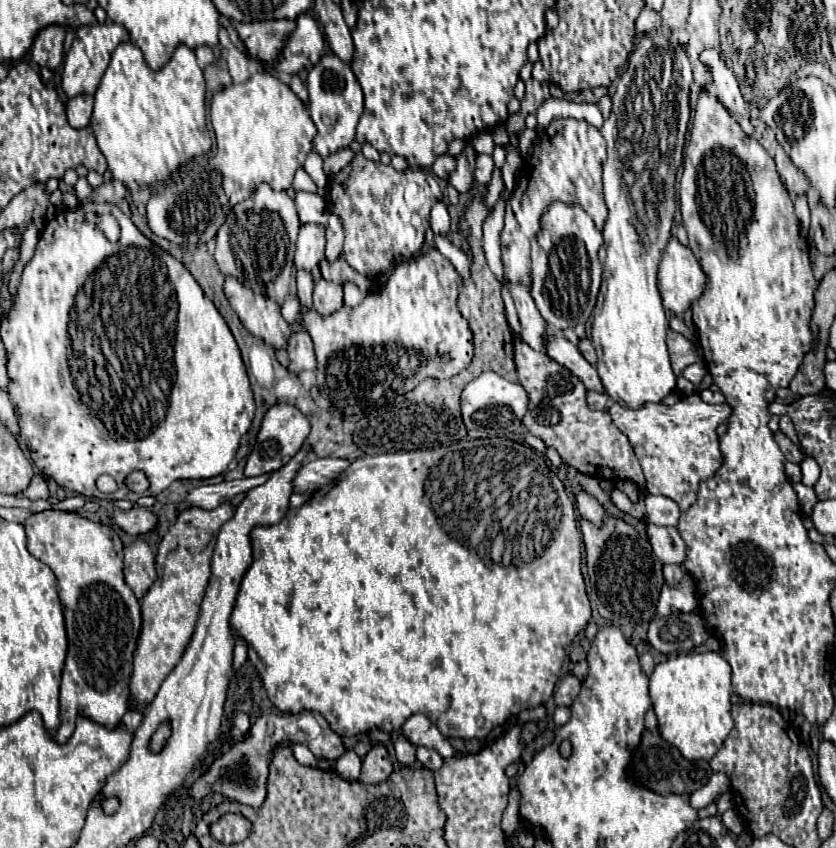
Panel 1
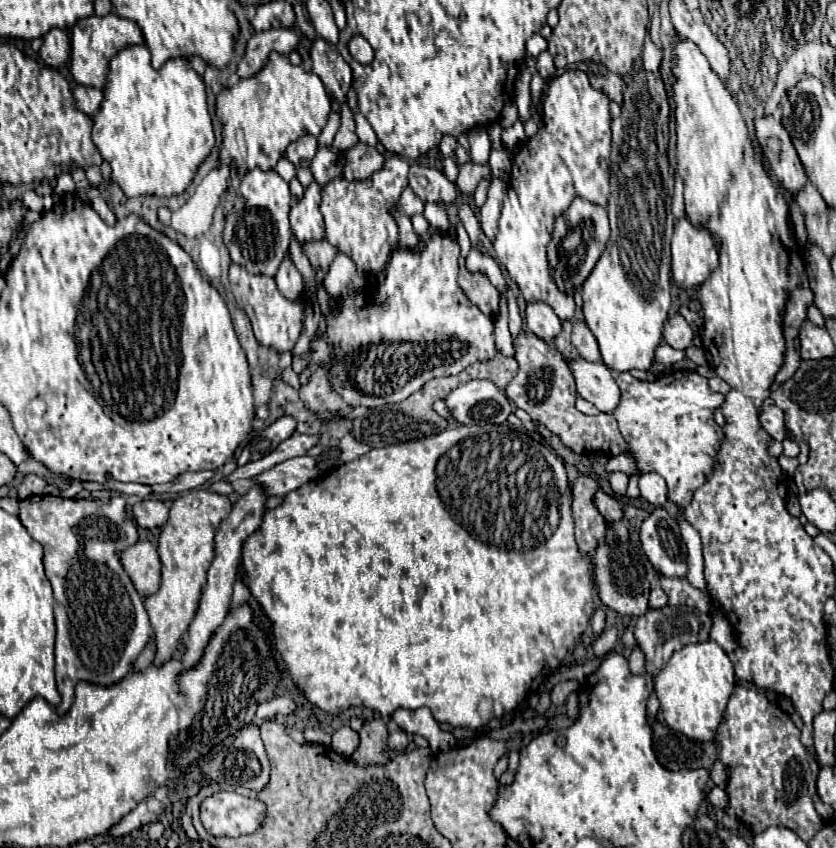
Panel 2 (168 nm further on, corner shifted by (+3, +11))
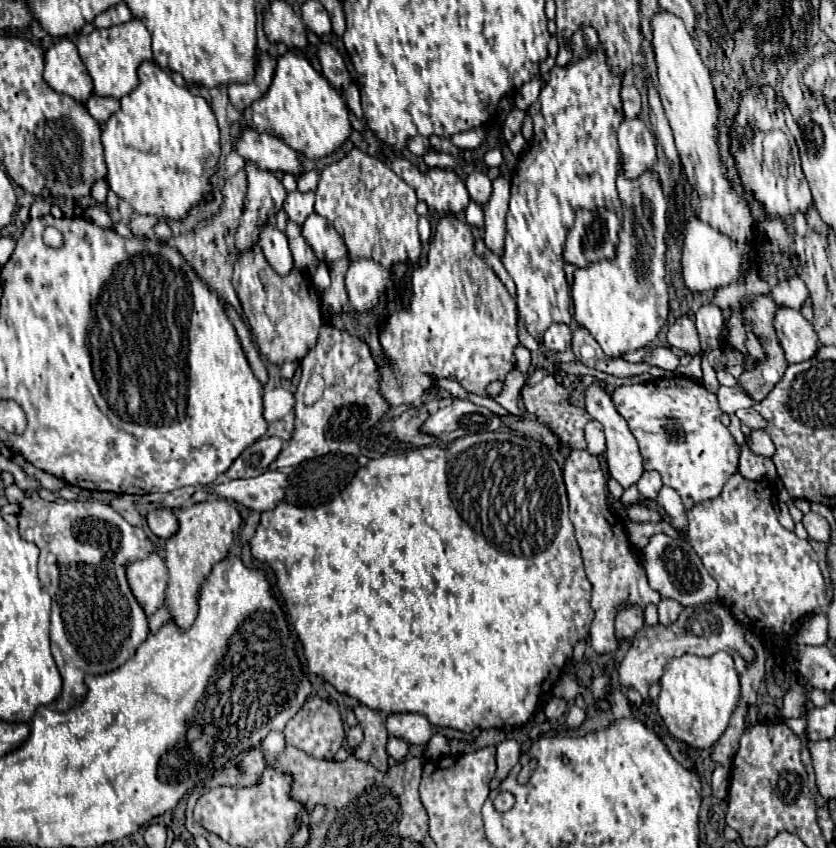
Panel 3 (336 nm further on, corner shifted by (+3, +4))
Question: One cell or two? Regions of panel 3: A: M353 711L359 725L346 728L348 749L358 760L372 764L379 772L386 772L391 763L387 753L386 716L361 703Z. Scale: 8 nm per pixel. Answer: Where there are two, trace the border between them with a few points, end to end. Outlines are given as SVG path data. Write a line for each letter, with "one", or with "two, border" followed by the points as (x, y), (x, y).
A: two, border (359, 724), (362, 729), (363, 738), (351, 751)

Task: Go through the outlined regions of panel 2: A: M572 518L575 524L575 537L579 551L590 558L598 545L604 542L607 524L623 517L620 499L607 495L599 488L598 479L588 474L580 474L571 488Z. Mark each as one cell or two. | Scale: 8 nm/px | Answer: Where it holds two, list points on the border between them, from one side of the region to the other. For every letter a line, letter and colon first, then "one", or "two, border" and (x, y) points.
A: two, border (598, 487), (593, 493), (592, 504), (607, 523)

